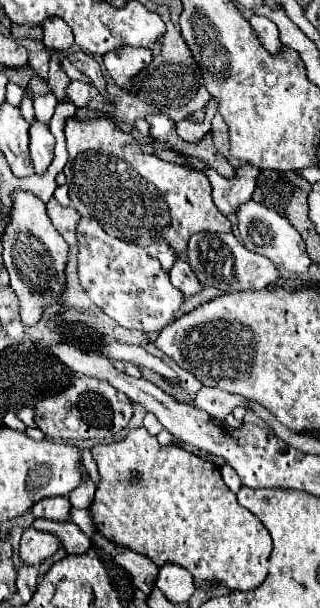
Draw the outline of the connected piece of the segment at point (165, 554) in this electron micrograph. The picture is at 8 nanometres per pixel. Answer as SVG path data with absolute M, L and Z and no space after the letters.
M144 427L132 429L122 441L96 445L90 453L96 461L100 483L88 511L96 531L100 531L108 541L146 555L158 567L174 563L188 569L196 587L202 589L228 587L236 591L250 591L266 579L272 539L258 517L238 505L236 495L226 487L220 469L214 463L188 453L174 443L160 445L158 439Z

